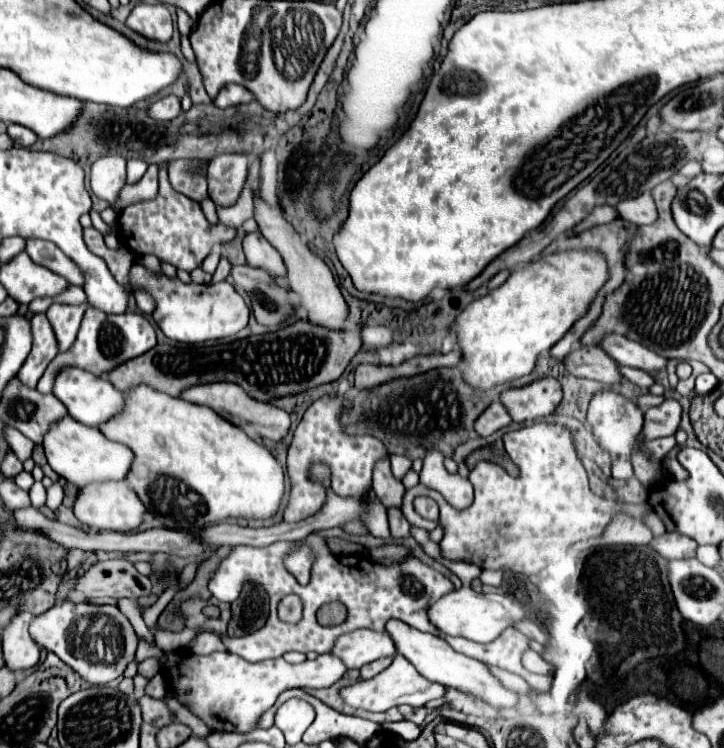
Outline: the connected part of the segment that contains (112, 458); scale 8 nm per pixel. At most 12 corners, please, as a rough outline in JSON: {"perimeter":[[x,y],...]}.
{"perimeter":[[70,416],[44,436],[50,468],[78,488],[126,480],[128,446]]}

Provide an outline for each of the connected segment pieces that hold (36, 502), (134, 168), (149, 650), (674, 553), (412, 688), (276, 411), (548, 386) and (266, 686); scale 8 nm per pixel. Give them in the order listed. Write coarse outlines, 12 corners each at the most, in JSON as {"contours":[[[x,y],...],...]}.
{"contours":[[[36,481],[29,490],[31,506],[41,508],[46,502],[46,489]],[[128,162],[128,182],[136,182],[146,172],[146,162]],[[140,640],[136,662],[150,656],[160,658],[164,652],[160,648],[148,646]],[[666,532],[650,546],[666,560],[694,558],[698,544],[680,532]],[[402,654],[340,692],[352,708],[386,712],[442,698]],[[214,382],[182,398],[252,424],[256,436],[284,440],[290,414],[248,398],[240,386]],[[544,378],[500,400],[514,422],[536,422],[558,408],[562,388]],[[334,654],[252,664],[182,656],[178,700],[214,732],[250,732],[288,688],[328,688]]]}

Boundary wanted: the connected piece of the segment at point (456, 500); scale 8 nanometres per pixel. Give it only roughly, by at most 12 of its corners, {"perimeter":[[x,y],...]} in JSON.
{"perimeter":[[438,450],[424,458],[420,484],[458,510],[472,504],[472,484],[444,468]]}

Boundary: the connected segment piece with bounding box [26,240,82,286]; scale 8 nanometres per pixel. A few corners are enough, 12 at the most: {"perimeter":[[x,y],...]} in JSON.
{"perimeter":[[26,240],[32,262],[82,286],[78,266],[56,244]]}

